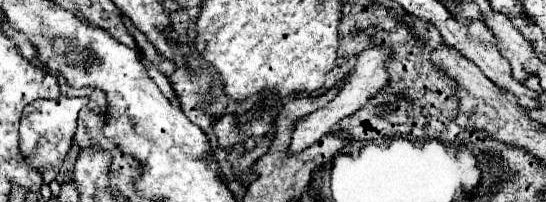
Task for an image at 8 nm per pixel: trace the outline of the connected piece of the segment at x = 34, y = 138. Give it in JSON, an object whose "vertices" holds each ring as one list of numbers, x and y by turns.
{"vertices":[[58,97,58,99,40,99,24,107,20,119,20,153,28,165,34,165,36,171,42,175,44,183,56,179,62,161,68,155,72,145,72,137,76,131,78,111,88,103,86,97]]}

